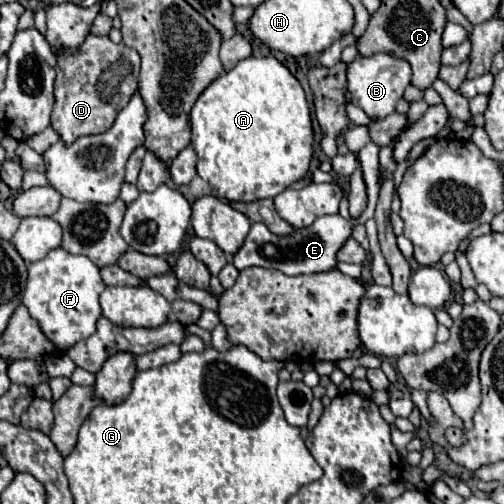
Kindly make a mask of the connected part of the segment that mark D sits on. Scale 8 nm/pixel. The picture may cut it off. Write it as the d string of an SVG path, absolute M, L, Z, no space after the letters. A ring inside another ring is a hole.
M88 35L84 43L78 47L78 51L70 53L68 49L60 49L56 55L58 65L58 77L56 77L56 103L52 111L52 129L60 135L60 141L64 145L72 145L78 137L84 135L98 135L104 133L112 127L118 111L130 101L130 97L138 89L138 73L140 73L140 55L138 51L126 47L124 43L116 45L108 37L98 37L98 35Z

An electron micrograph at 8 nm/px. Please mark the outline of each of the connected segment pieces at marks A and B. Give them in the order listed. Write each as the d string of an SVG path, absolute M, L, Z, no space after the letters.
M272 55L264 57L248 57L244 61L240 61L234 69L230 71L222 71L206 89L204 93L198 97L198 101L192 107L190 113L190 125L192 125L192 145L198 153L198 175L210 183L210 187L216 191L216 195L228 199L228 201L258 201L258 199L266 199L266 197L276 197L278 193L282 193L284 189L288 189L292 183L300 181L309 173L310 159L313 155L314 132L312 121L310 121L310 107L304 95L302 85L298 83L298 79L288 71L288 67L284 67L276 57Z
M376 53L372 57L358 57L348 65L346 85L354 105L358 105L368 117L384 119L386 115L396 111L396 103L402 99L404 89L410 85L410 77L412 77L412 69L408 61L392 53Z

